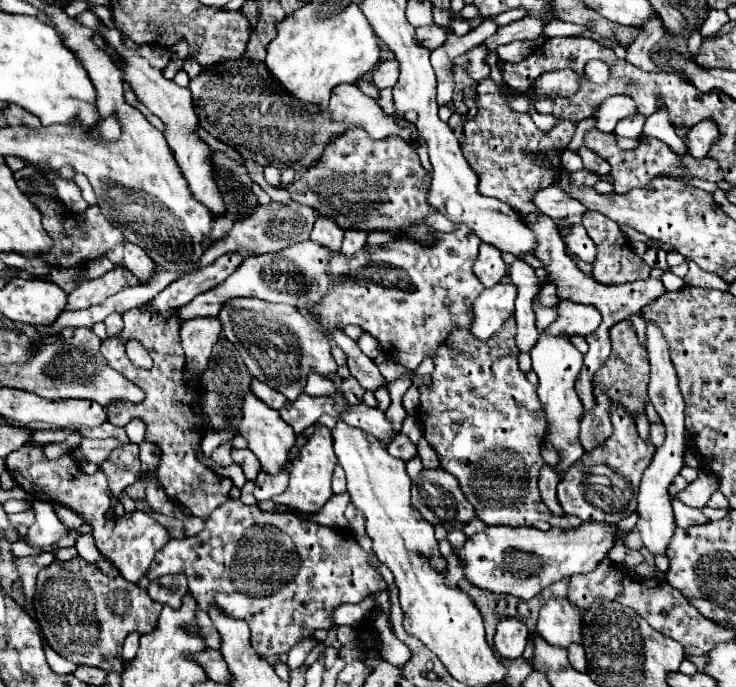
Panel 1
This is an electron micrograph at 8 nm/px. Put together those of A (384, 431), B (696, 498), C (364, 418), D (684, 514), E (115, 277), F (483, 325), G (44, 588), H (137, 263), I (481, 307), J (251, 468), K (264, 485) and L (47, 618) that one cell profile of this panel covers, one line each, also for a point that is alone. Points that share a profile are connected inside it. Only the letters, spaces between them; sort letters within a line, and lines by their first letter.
A C
B
D
E
F I
G L
H
J
K

